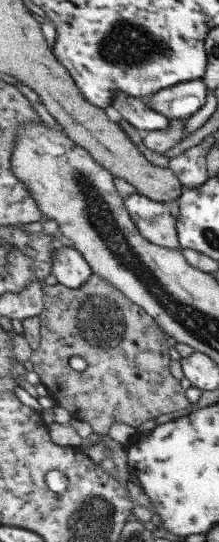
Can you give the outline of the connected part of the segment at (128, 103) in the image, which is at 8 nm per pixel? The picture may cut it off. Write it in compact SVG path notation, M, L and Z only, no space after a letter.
M116 90L112 107L139 132L164 130L171 123L170 118L146 106L146 99L134 98L122 90Z

